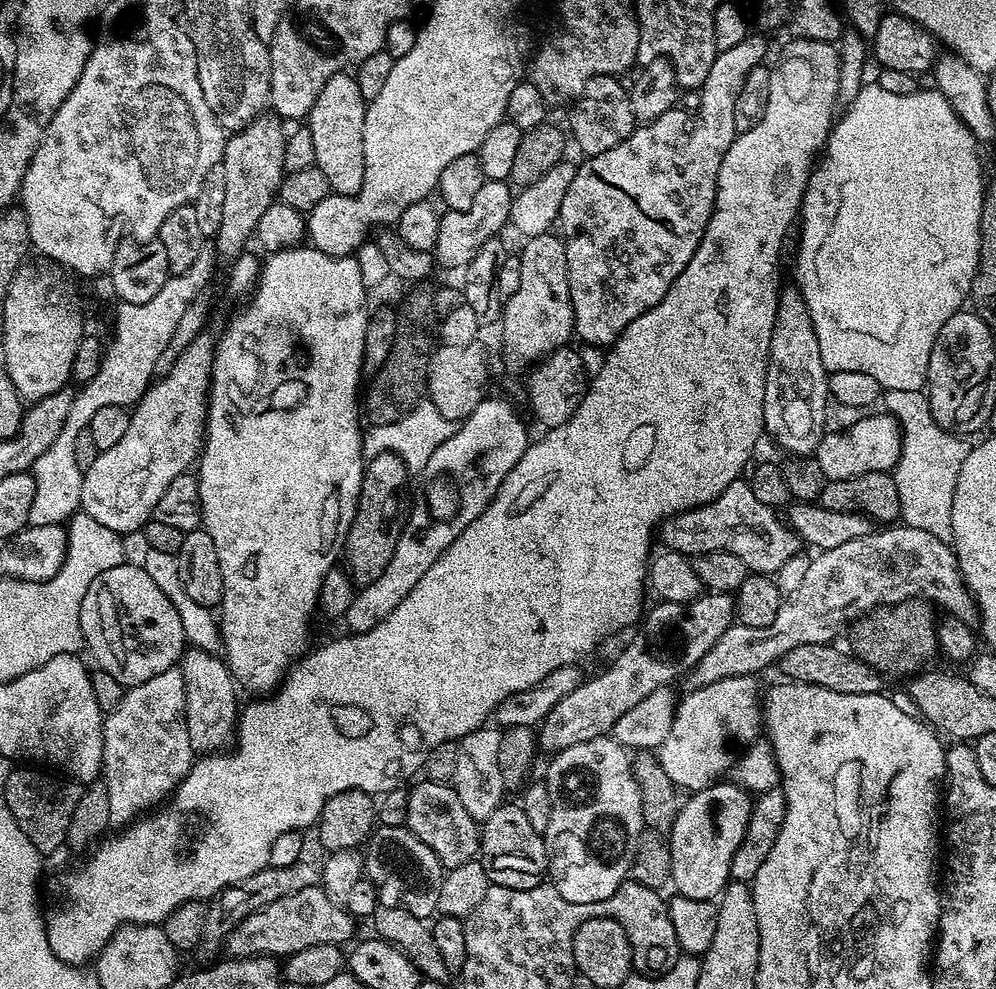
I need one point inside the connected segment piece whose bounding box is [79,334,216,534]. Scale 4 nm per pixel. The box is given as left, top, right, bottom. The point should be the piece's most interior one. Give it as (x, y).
(166, 434)

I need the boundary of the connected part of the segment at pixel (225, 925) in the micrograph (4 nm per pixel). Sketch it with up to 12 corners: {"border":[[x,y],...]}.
{"border":[[320,829],[293,865],[271,866],[207,905],[198,952],[212,956],[262,906],[323,878]]}

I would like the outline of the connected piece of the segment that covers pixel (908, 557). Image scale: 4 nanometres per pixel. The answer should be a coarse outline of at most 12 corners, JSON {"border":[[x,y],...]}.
{"border":[[884,526],[812,556],[765,628],[734,622],[689,689],[831,644],[923,598],[979,625],[951,543]]}

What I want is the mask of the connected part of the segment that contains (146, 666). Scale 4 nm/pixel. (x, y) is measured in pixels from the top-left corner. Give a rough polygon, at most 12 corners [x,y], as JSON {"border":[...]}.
{"border":[[144,567],[90,582],[80,629],[125,686],[177,667],[182,618]]}

